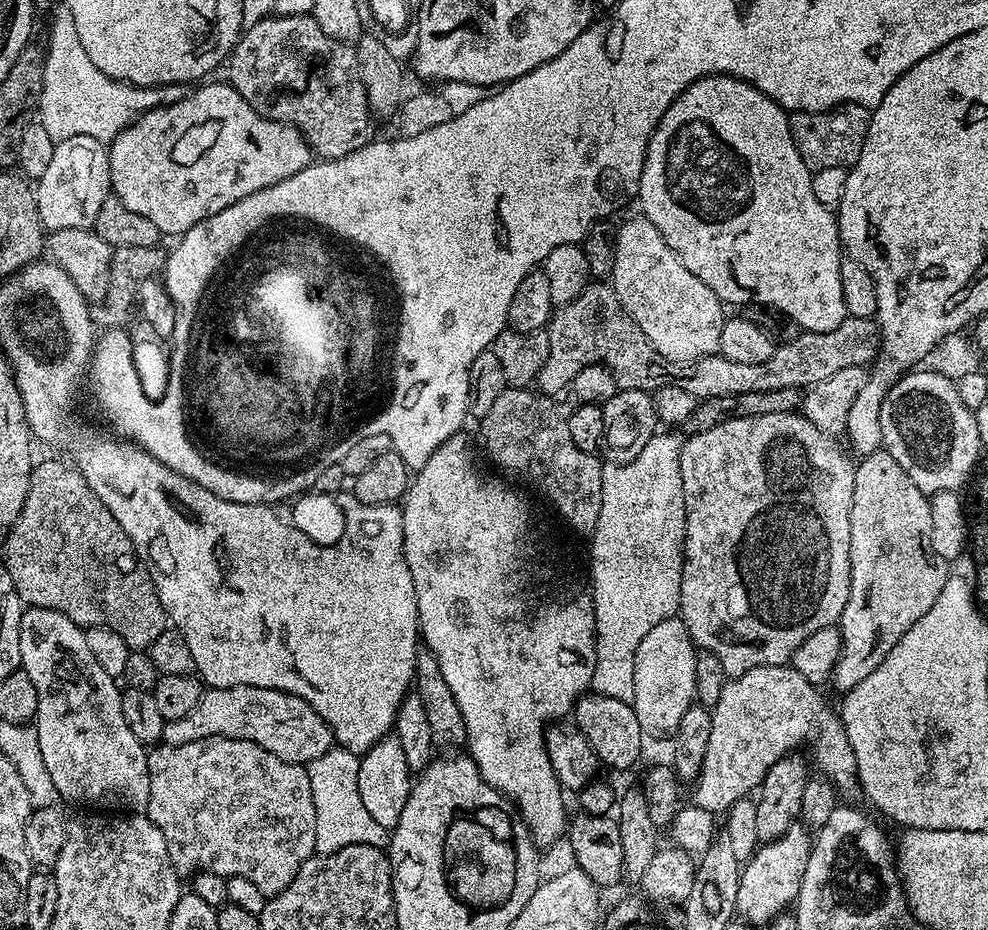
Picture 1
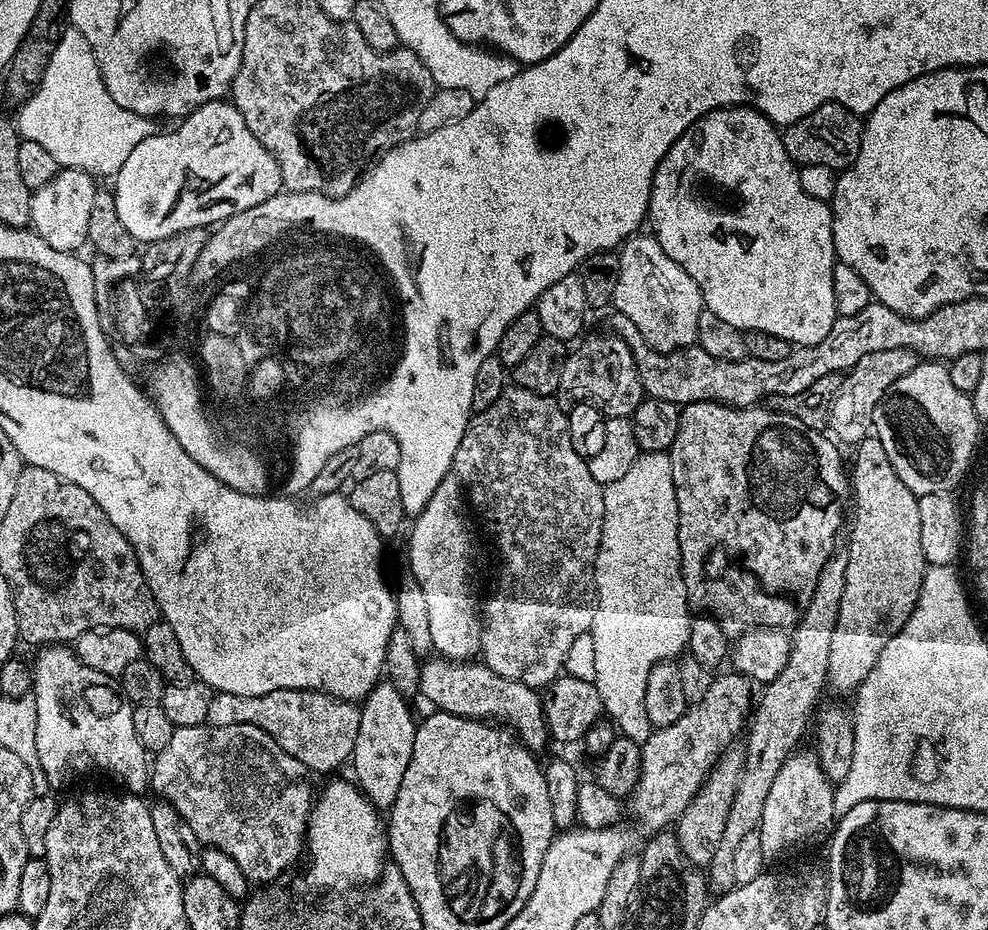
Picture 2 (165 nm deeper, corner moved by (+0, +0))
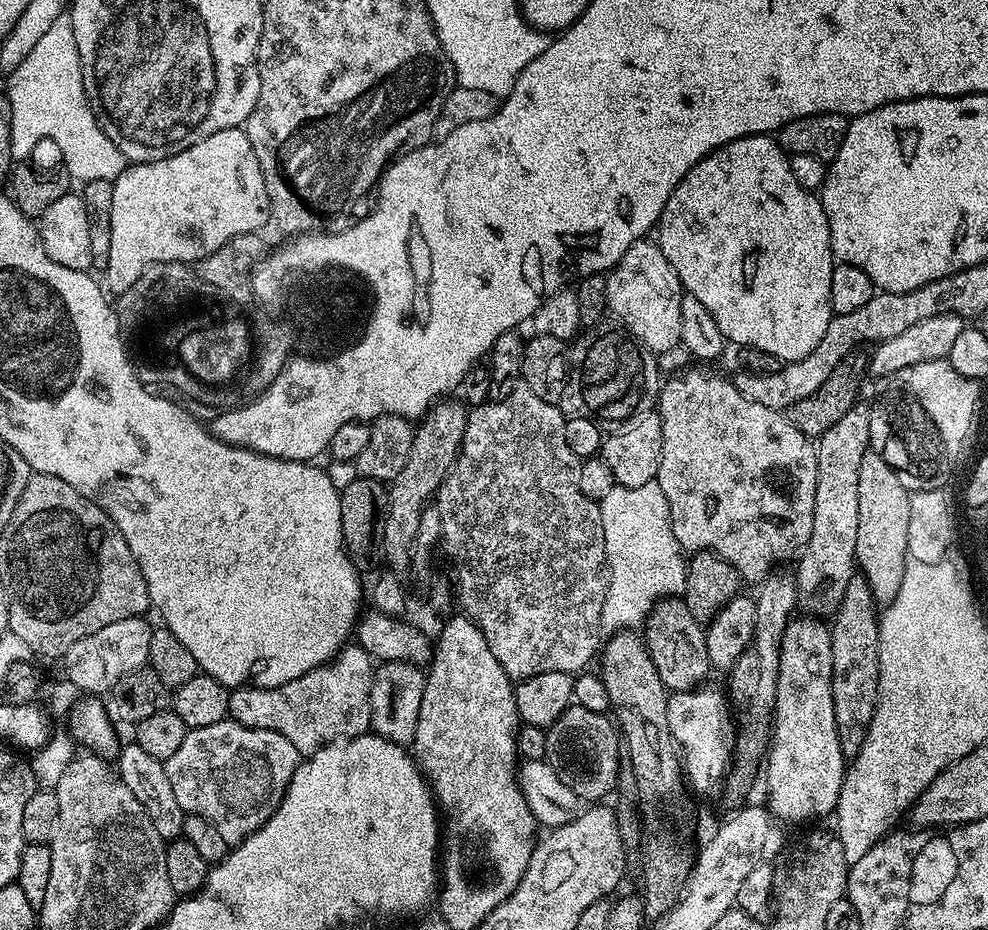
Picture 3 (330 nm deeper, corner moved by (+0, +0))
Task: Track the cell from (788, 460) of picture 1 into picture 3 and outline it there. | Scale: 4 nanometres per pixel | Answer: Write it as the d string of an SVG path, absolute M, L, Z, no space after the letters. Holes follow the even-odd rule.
M696 366L700 368L688 368L677 376L672 376L663 381L658 401L658 411L662 422L662 462L658 462L658 474L656 485L666 494L666 502L670 506L670 522L674 530L674 538L678 538L681 548L685 553L695 554L697 552L713 552L718 554L730 566L736 568L741 581L748 580L753 586L759 585L772 571L780 560L780 527L784 523L807 525L812 519L814 510L814 498L818 486L818 462L816 461L816 444L809 437L802 434L788 421L783 411L770 406L758 406L758 402L750 402L737 390L735 383L716 372L711 372L711 367Z

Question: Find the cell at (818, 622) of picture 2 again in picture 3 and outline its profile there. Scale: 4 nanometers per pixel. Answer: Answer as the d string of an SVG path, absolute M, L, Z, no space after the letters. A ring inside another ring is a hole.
M857 402L826 434L818 438L816 444L816 461L818 462L818 486L814 498L814 510L808 532L808 545L794 567L799 599L809 608L809 613L835 613L842 602L842 594L846 594L846 586L850 586L850 578L854 575L856 562L856 543L858 542L858 469L862 466L862 458L870 451L870 418L872 409L864 402Z

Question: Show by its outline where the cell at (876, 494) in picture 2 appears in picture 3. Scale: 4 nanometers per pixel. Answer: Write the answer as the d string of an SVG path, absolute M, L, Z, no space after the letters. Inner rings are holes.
M869 451L862 458L862 466L858 469L858 542L856 543L856 562L859 571L866 578L877 605L887 606L898 594L898 586L902 586L902 574L910 559L906 529L910 523L910 493L902 482L898 482L898 474L880 457L879 452Z

